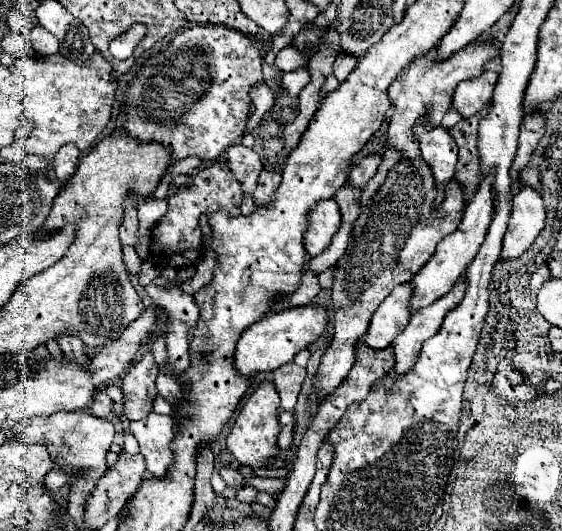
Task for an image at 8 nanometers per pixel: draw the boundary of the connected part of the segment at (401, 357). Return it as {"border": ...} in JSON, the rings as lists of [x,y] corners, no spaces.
{"border":[[[461,276],[459,282],[451,288],[451,292],[447,292],[443,298],[435,300],[433,304],[429,304],[427,308],[421,308],[419,312],[415,312],[411,316],[405,330],[393,340],[397,364],[389,372],[389,376],[401,376],[403,372],[411,370],[411,366],[415,364],[415,360],[419,356],[419,350],[421,350],[421,344],[425,342],[425,338],[435,336],[435,332],[441,328],[445,314],[453,308],[453,304],[459,298],[463,298],[465,290],[467,290],[467,282]]]}

